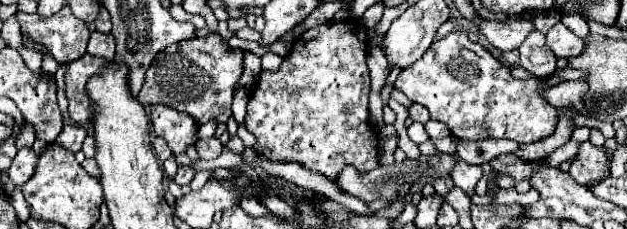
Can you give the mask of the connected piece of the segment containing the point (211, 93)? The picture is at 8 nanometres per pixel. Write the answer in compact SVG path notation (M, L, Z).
M212 33L208 37L180 41L166 47L156 55L156 63L146 71L146 81L142 91L138 93L138 101L142 105L166 105L176 111L192 115L200 125L216 119L218 123L226 123L232 115L232 91L244 71L244 51L228 47L220 35Z

